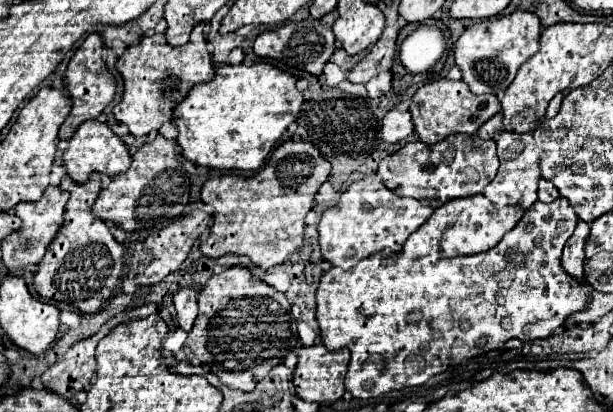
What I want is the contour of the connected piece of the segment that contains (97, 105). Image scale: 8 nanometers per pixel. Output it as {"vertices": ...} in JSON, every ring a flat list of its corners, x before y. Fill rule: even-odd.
{"vertices":[[90,34,84,40,84,44,74,52,72,60,68,62,68,68,64,74,64,90,72,100,72,108,70,108,68,118,60,126,60,134,58,134,60,140,70,140,80,124,84,124,86,120,98,118,102,114,102,110,114,100,116,82,110,76,110,72,106,70,106,64,102,60,102,50,104,50,104,44,102,44,100,34]]}

